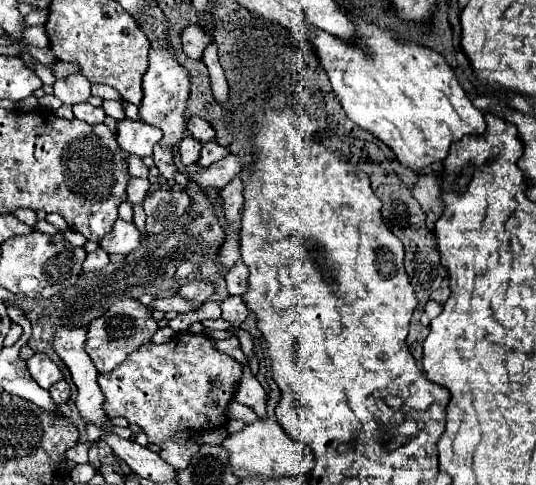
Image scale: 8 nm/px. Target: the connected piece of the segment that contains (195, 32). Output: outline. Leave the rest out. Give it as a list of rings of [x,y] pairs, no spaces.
[[[188,25],[182,31],[182,49],[190,59],[202,59],[202,51],[210,43],[210,37],[202,31],[200,25]]]

